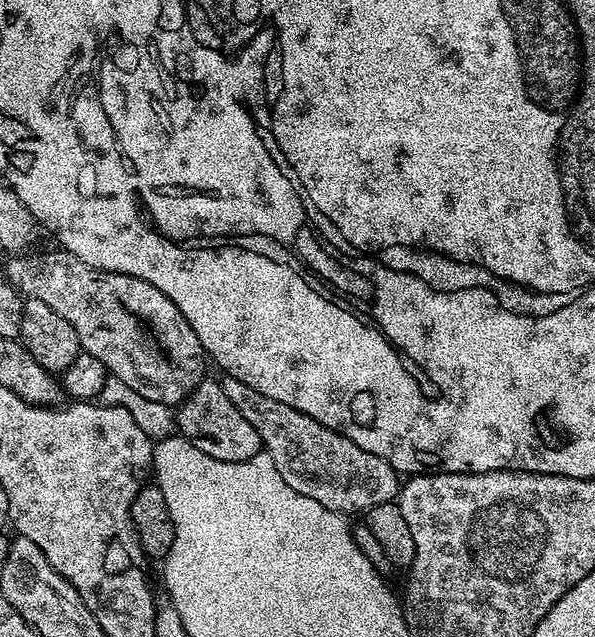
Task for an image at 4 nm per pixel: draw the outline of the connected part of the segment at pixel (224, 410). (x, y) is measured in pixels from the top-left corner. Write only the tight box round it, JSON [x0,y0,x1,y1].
[175,379,262,461]

